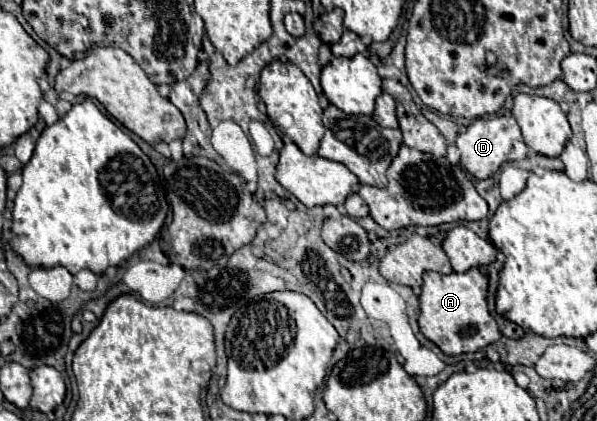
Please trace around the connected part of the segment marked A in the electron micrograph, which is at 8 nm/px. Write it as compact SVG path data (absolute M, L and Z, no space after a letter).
M468 269L464 273L436 273L424 271L422 275L422 291L420 291L420 317L418 325L426 339L436 343L446 355L464 355L478 351L490 343L496 343L502 333L488 311L486 293L488 279L476 269Z

